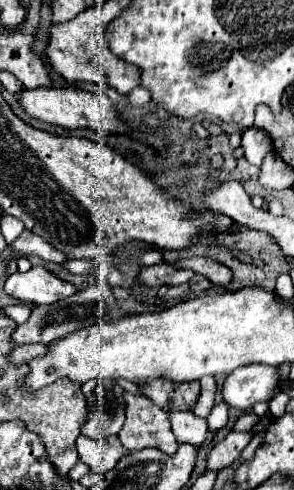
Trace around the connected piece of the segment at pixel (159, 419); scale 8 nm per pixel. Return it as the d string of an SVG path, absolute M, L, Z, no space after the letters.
M125 391L125 423L119 431L119 439L129 451L155 447L173 455L179 447L171 431L169 413L157 409L147 397L129 391Z

